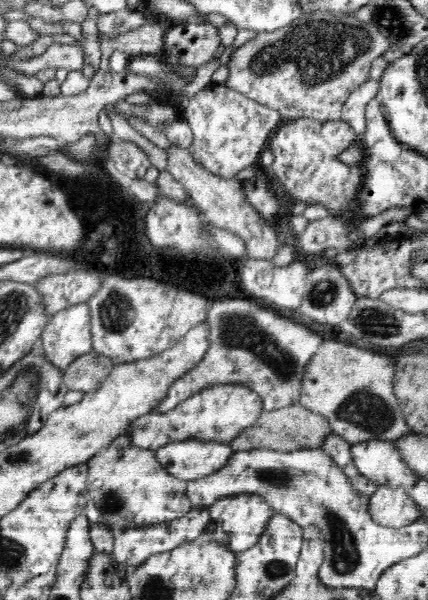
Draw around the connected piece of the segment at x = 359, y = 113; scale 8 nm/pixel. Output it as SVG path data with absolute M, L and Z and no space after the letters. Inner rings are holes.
M369 78L348 96L343 105L341 120L345 121L358 137L366 131L366 106L372 98L377 97L378 91L379 81Z

